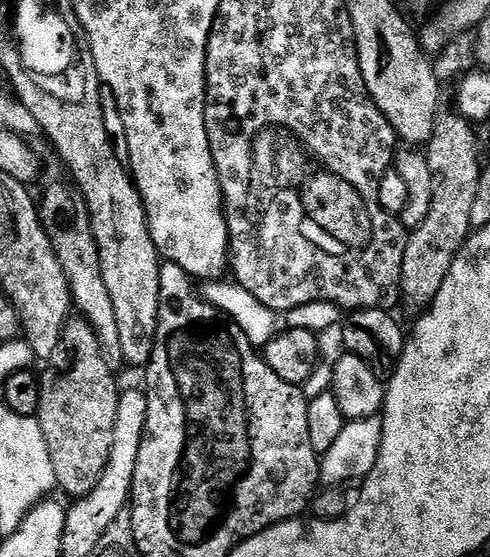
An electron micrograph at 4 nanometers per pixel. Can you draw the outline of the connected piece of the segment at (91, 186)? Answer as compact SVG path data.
M79 61L69 64L64 72L58 72L54 76L20 74L18 79L18 100L37 120L42 120L42 134L44 130L45 136L52 141L57 156L72 173L72 178L84 197L84 206L88 209L89 220L92 221L90 230L100 254L102 280L105 281L106 291L109 292L114 308L114 318L117 320L120 357L125 363L128 361L132 366L144 368L154 352L158 328L158 284L162 259L150 236L144 201L136 190L129 167L122 161L121 155L120 158L116 155L116 150L112 147L108 122L104 119L104 102L100 99L100 94L102 95L100 78L91 65L83 66Z

